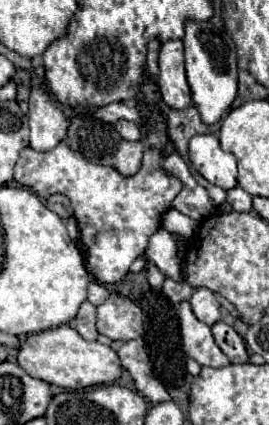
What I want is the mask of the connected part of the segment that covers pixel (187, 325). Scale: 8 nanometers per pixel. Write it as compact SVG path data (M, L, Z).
M188 301L178 303L178 321L182 331L182 347L190 357L204 367L224 367L230 363L230 359L214 343L210 327L196 319Z

